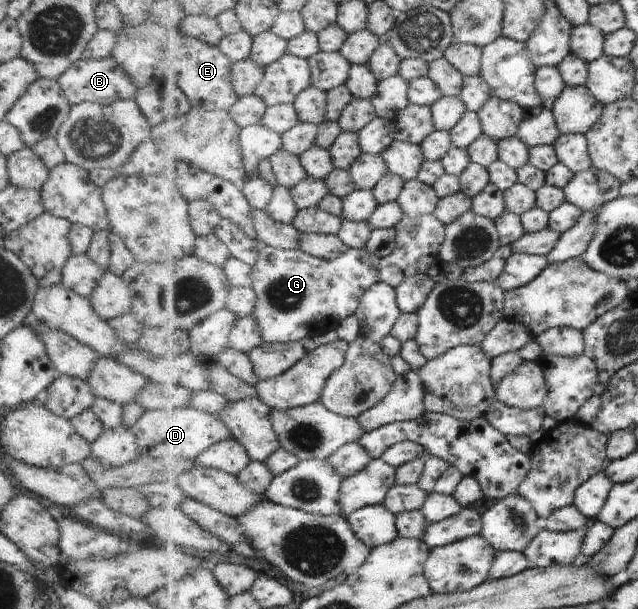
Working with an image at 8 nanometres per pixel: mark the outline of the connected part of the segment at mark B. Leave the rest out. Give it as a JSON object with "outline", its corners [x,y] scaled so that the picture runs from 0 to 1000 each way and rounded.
{"outline":[[[177,94],[165,97],[127,97],[118,102],[88,133],[110,172],[125,169],[171,171],[187,164],[212,163],[215,141],[196,118],[191,102]]]}

